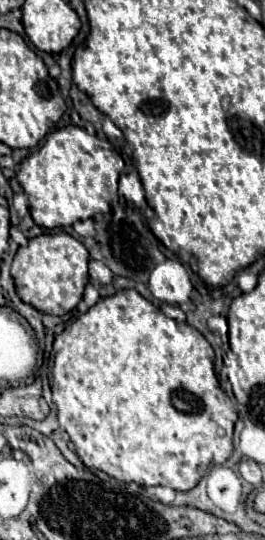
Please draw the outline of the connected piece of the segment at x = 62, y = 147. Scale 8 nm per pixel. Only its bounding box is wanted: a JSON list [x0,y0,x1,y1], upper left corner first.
[16,125,123,229]

